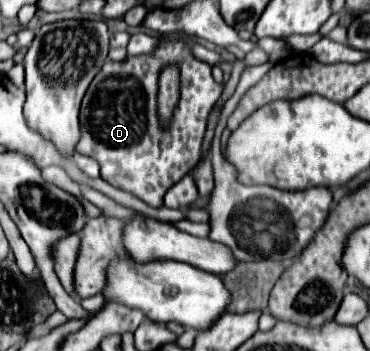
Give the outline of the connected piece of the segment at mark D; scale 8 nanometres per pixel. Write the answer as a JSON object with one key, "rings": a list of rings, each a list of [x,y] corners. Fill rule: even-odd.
{"rings":[[[165,42],[147,56],[129,56],[123,62],[107,60],[83,98],[81,140],[75,150],[101,164],[105,182],[159,208],[165,192],[199,164],[207,118],[221,94],[223,86],[213,80],[211,66],[191,56],[183,44]],[[167,64],[179,66],[180,99],[173,124],[163,132],[157,122],[156,99],[159,72]]]}

